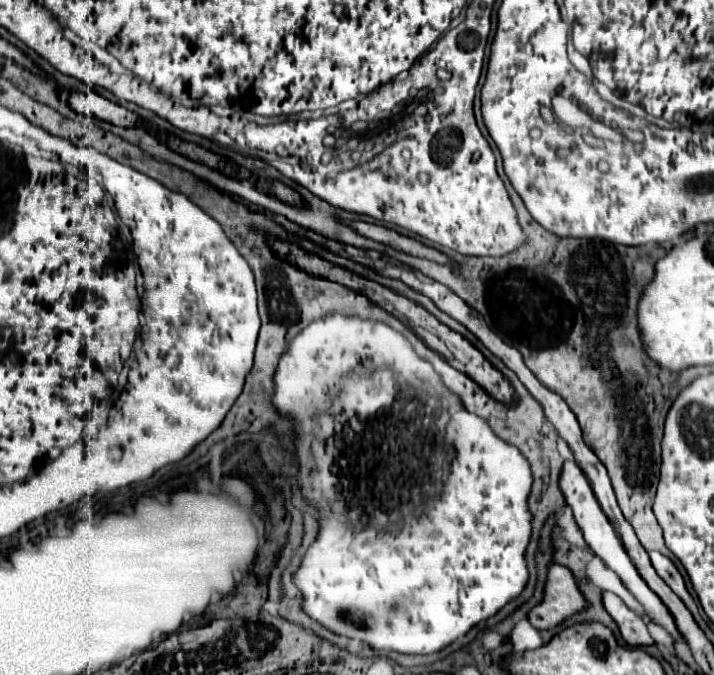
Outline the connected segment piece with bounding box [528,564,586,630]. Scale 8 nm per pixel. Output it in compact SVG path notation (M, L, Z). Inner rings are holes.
M550 564L544 584L544 598L528 612L528 620L538 630L548 630L566 620L568 616L586 608L572 572L566 566Z

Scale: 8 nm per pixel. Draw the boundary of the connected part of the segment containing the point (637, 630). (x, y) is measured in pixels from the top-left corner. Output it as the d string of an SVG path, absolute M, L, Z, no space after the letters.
M604 590L602 592L602 600L604 600L606 612L614 618L614 622L618 624L618 628L622 628L622 638L630 646L648 646L648 644L654 644L652 636L648 634L648 628L646 628L644 620L636 612L632 612L616 594Z

